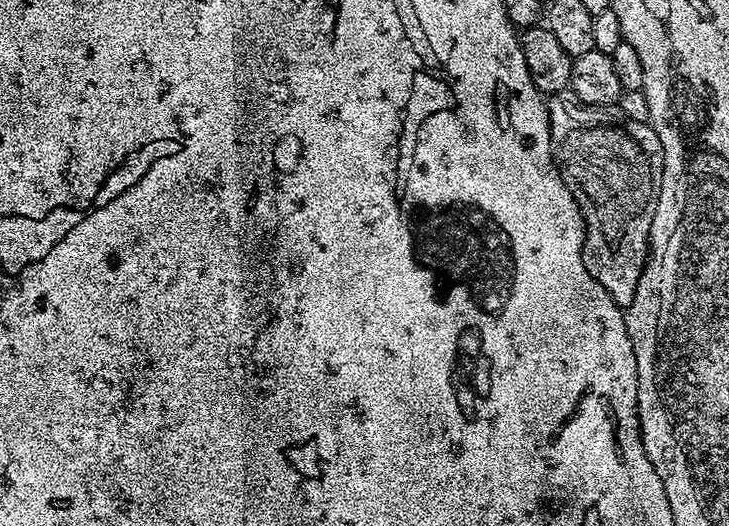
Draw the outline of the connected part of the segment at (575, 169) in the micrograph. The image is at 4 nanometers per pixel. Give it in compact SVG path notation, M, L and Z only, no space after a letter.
M556 94L547 101L552 158L584 216L582 258L586 270L606 290L606 294L614 298L619 308L627 310L630 302L634 302L634 294L648 262L652 219L662 190L664 147L649 123L634 122L619 110L595 108L593 104L581 104L575 98L564 98Z

